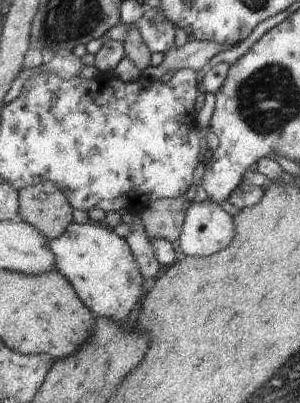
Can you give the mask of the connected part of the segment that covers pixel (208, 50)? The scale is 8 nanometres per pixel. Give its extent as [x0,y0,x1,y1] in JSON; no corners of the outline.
[161,40,230,72]

